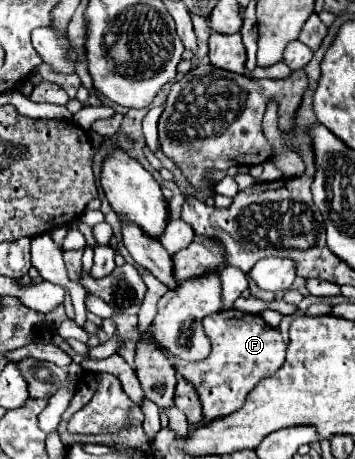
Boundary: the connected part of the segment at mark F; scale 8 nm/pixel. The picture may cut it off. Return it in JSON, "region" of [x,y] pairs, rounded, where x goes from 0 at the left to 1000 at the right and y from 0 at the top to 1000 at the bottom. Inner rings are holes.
{"region":[[[676,675],[592,684],[569,697],[569,715],[597,749],[586,780],[558,789],[518,789],[473,763],[462,763],[462,771],[485,784],[496,810],[513,815],[513,824],[552,845],[569,876],[575,915],[597,919],[620,906],[665,898],[687,880],[693,858],[794,797],[806,776],[806,749],[794,745],[789,723],[755,710],[727,684],[693,684]]]}

